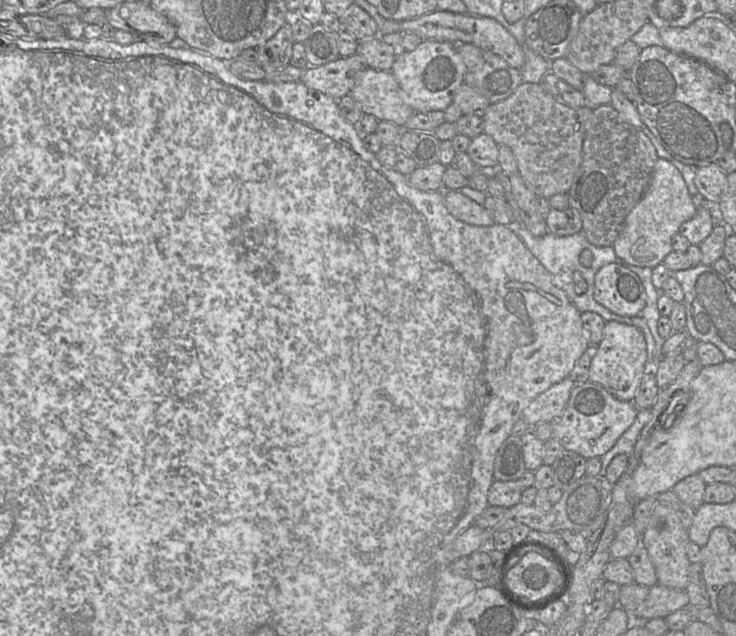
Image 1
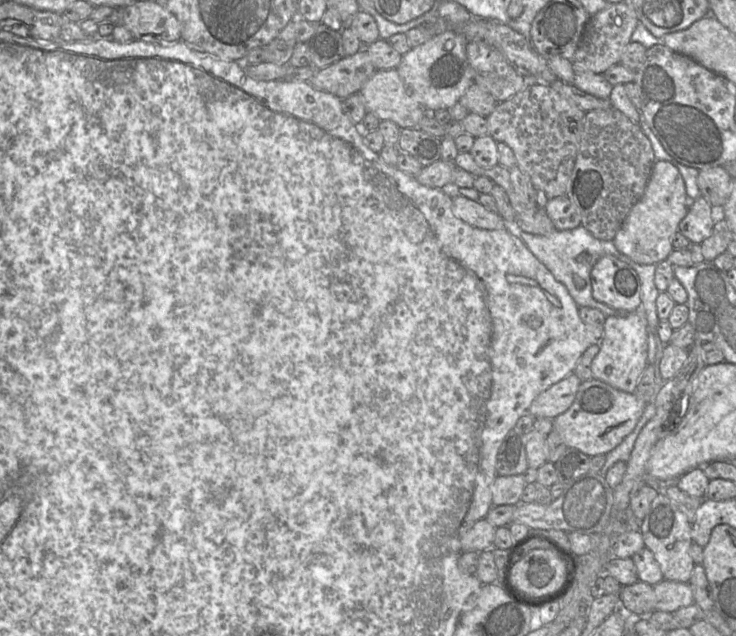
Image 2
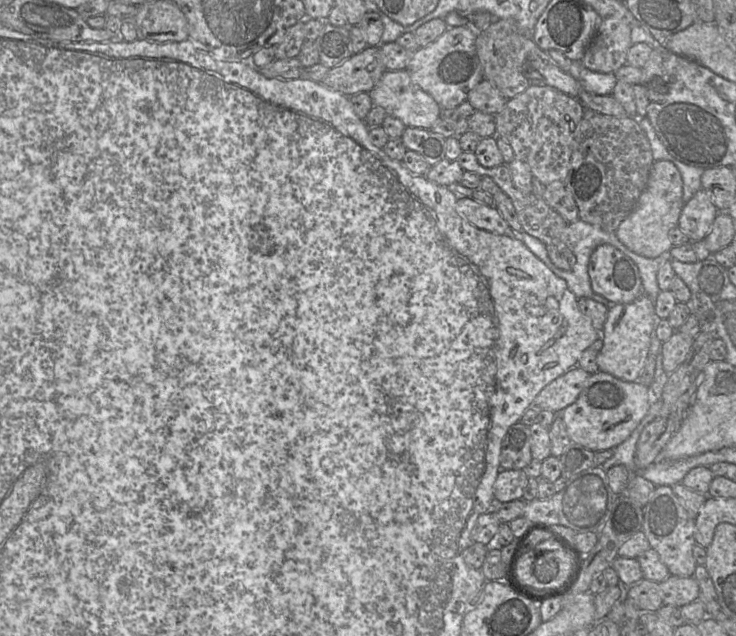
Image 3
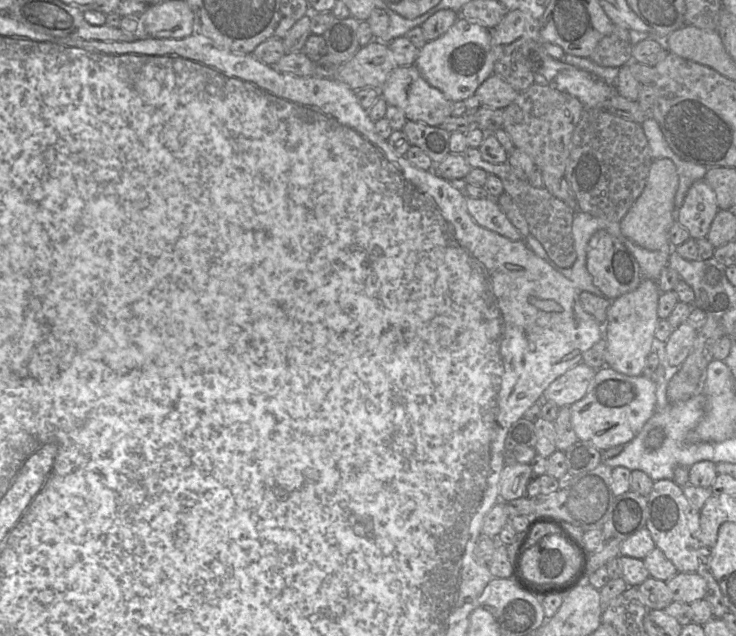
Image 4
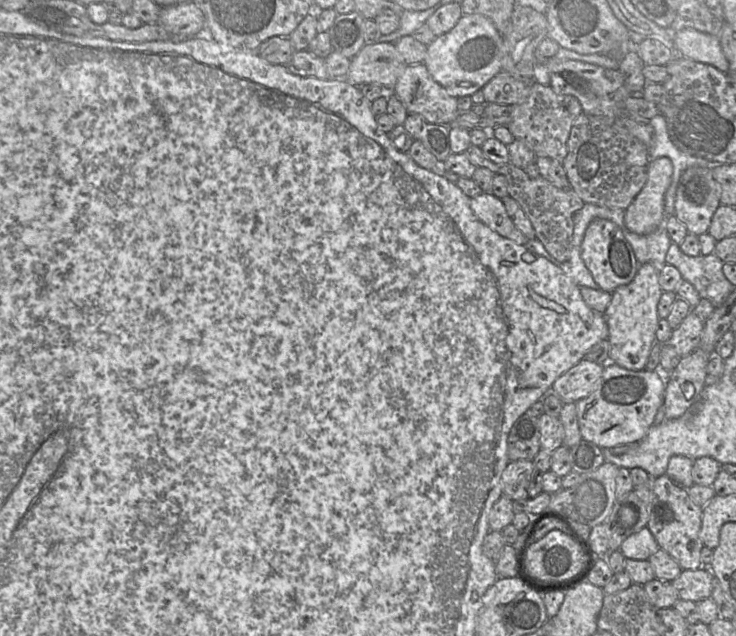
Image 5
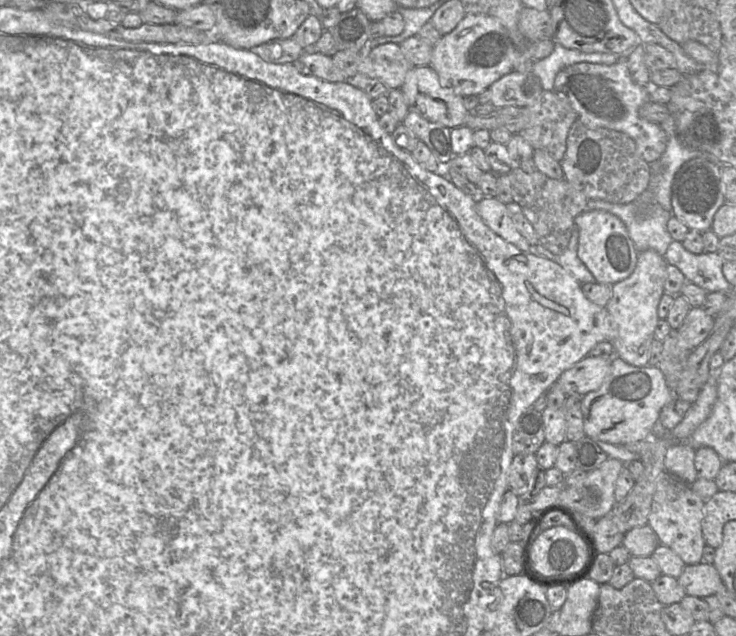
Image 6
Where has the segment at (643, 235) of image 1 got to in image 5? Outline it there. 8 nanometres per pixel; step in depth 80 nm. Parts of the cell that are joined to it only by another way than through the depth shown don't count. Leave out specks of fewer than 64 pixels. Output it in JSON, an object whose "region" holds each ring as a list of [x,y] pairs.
{"region":[[[669,158],[650,161],[644,187],[625,210],[624,224],[629,231],[646,235],[664,223],[664,196],[672,174],[673,165]]]}

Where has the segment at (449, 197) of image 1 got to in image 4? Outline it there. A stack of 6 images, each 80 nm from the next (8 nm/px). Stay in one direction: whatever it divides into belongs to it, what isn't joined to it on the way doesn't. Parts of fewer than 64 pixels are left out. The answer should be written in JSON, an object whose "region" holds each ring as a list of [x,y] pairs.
{"region":[[[467,198],[467,211],[476,223],[486,230],[512,241],[522,241],[523,236],[506,217],[496,199]]]}

